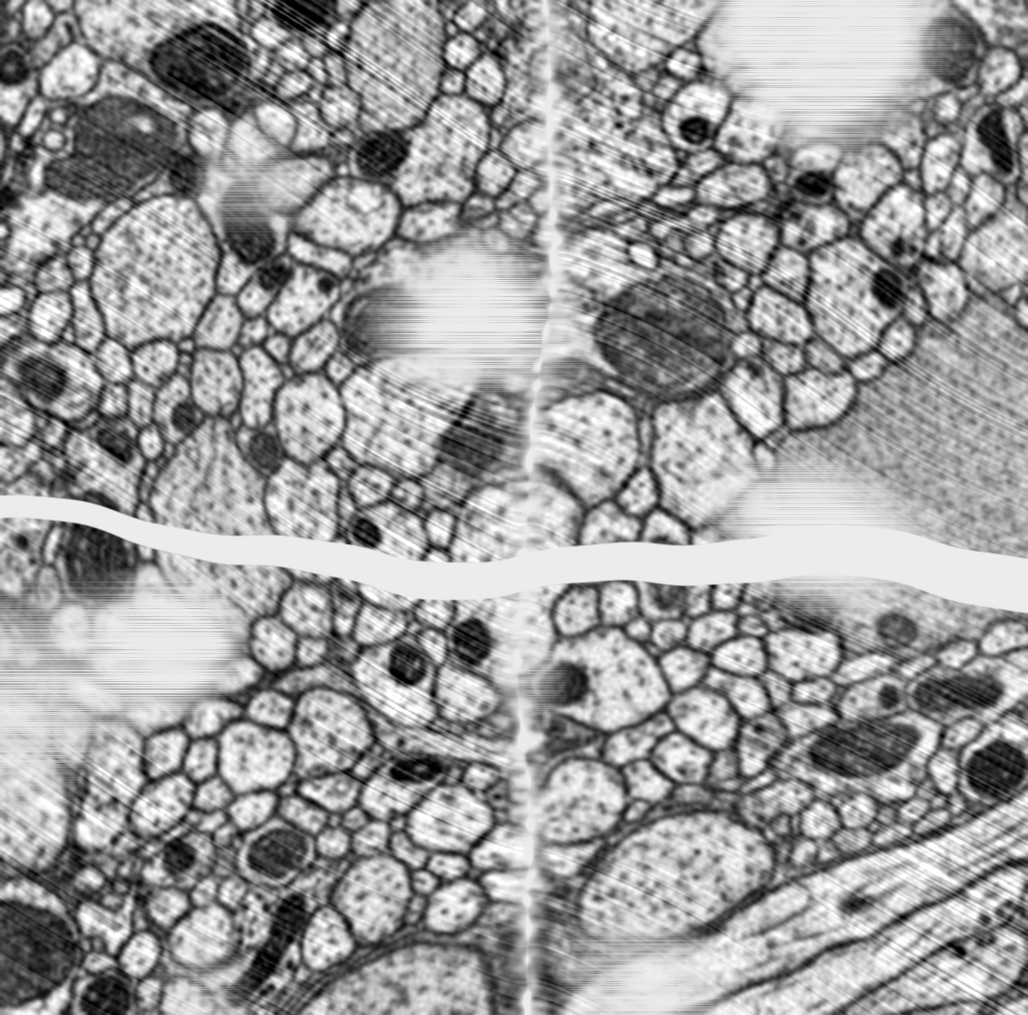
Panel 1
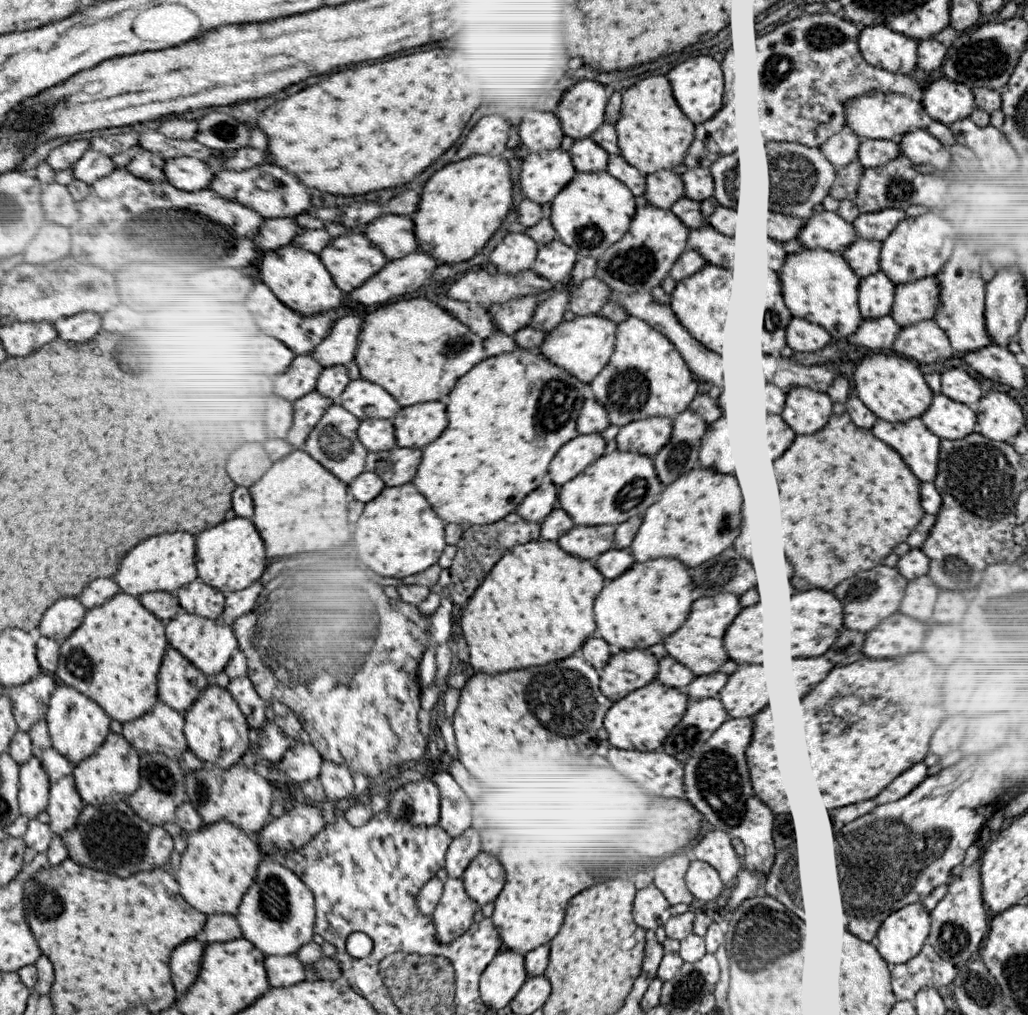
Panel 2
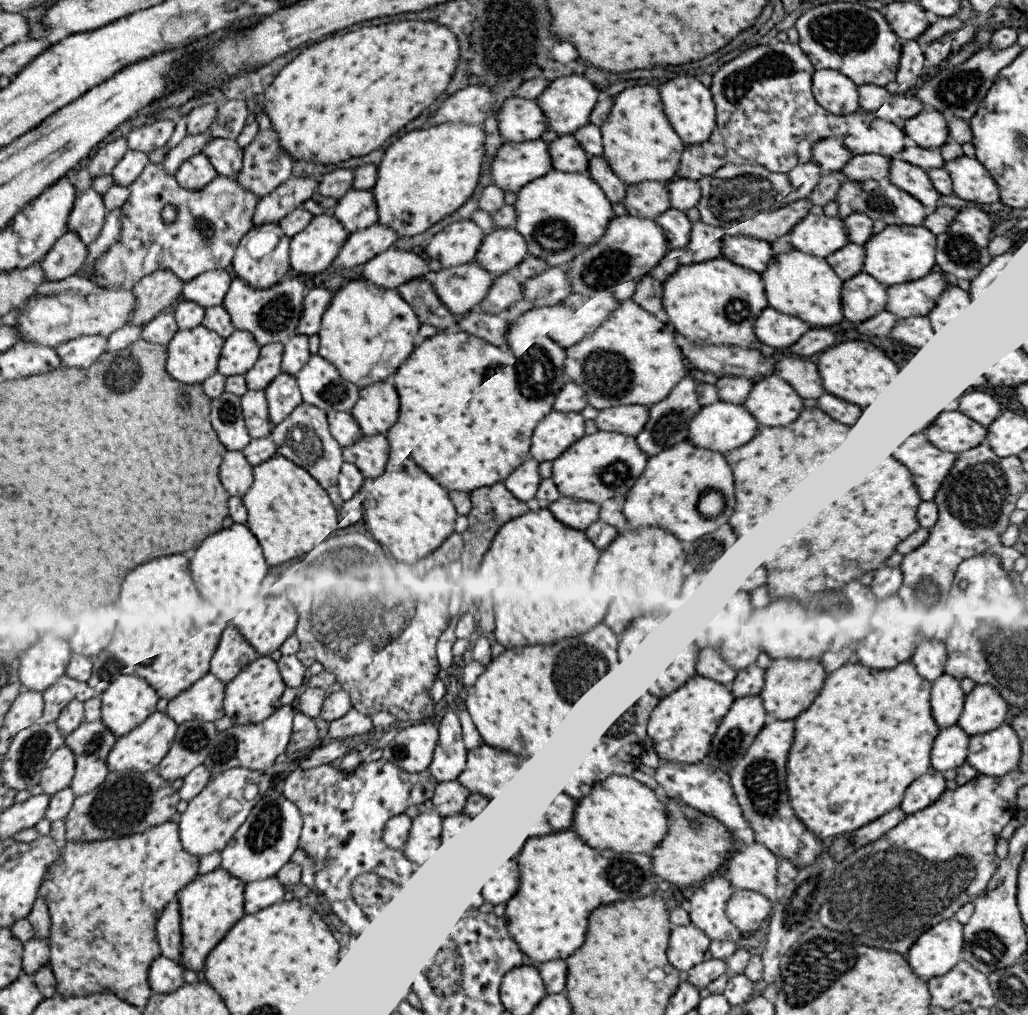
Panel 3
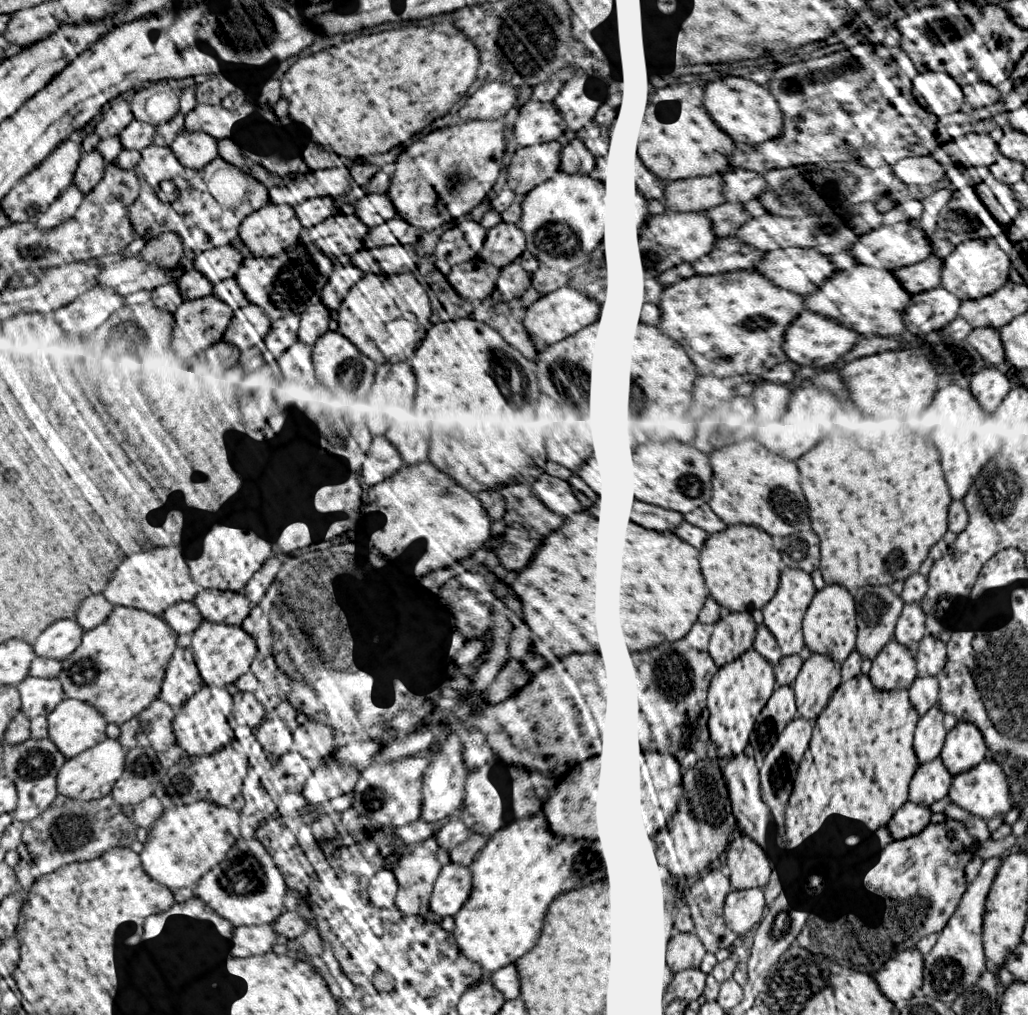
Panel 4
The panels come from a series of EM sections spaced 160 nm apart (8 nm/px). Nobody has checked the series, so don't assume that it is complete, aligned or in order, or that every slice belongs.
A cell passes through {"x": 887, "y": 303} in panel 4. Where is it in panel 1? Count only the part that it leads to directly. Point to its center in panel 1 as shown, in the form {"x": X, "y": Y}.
{"x": 252, "y": 759}

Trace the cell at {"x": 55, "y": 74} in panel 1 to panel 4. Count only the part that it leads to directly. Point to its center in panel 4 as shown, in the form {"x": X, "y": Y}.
{"x": 900, "y": 977}

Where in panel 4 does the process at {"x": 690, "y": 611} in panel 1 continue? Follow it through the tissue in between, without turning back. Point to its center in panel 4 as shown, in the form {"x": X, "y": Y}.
{"x": 298, "y": 370}

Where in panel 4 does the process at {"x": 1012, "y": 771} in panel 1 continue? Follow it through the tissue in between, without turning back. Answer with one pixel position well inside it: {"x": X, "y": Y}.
{"x": 28, "y": 202}

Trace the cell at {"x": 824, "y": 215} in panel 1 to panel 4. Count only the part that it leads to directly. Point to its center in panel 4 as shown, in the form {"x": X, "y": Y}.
{"x": 154, "y": 728}

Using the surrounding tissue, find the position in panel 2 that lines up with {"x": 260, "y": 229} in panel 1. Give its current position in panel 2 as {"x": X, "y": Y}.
{"x": 709, "y": 783}

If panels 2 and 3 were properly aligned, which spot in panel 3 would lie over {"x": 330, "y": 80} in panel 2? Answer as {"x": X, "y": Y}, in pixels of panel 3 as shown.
{"x": 309, "y": 57}

